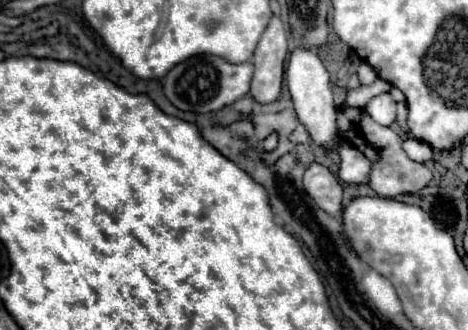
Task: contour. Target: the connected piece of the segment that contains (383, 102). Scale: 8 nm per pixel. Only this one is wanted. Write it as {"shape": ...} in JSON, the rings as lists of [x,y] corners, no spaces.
{"shape":[[[380,93],[376,97],[372,97],[366,107],[368,115],[378,123],[378,125],[392,125],[396,119],[396,101],[390,97],[390,93]]]}

